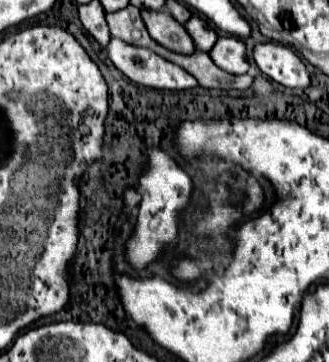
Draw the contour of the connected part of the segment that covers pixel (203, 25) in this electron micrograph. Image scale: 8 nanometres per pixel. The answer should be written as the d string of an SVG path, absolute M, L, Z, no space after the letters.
M192 16L188 22L186 22L186 30L188 34L192 36L194 44L198 50L204 50L204 52L210 52L214 48L214 44L218 42L218 34L216 30L210 28L210 24L206 20L202 20L200 16Z

